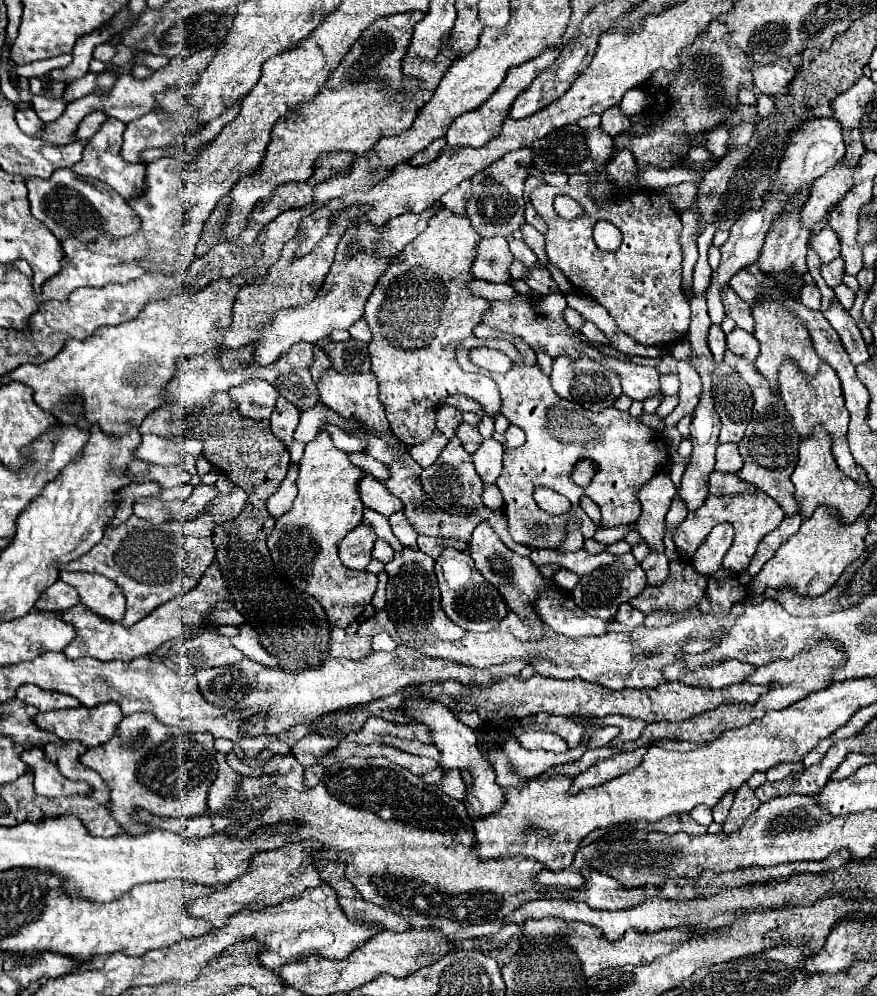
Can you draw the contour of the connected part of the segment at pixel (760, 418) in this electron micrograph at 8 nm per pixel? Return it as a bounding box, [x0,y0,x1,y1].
[724,351,801,515]

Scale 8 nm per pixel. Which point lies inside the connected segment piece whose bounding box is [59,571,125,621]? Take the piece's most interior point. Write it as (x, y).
(101, 595)

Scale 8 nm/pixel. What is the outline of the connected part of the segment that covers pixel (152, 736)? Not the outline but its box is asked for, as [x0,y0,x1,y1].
[79,713,217,835]

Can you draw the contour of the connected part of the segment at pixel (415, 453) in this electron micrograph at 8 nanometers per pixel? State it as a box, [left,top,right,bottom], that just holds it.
[409,431,449,467]

